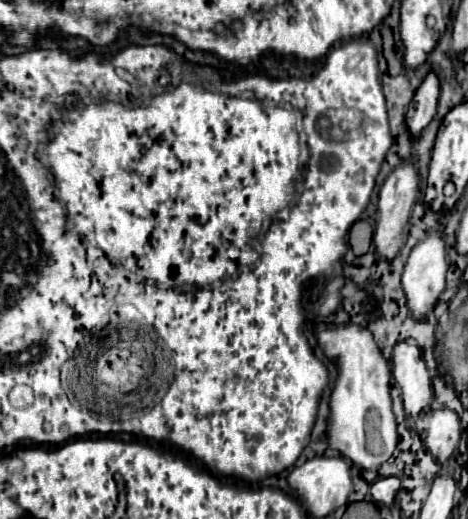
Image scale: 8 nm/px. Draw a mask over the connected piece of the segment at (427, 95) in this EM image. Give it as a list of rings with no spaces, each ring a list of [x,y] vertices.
[[[429,73],[425,81],[419,85],[405,117],[407,131],[411,133],[413,139],[419,139],[421,131],[431,123],[437,107],[437,97],[439,97],[439,79],[435,77],[435,73]]]

